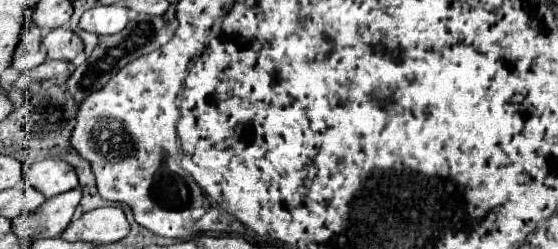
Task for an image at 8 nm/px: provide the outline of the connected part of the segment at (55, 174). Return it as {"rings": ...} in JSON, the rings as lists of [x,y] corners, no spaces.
{"rings":[[[55,158],[35,162],[25,172],[25,182],[29,188],[39,190],[45,198],[63,194],[79,186],[73,166],[69,166],[65,160],[55,160]]]}

